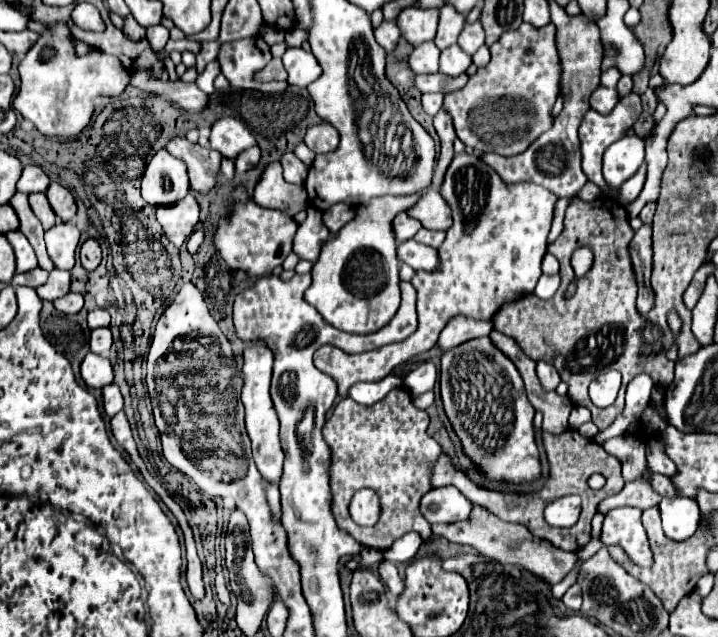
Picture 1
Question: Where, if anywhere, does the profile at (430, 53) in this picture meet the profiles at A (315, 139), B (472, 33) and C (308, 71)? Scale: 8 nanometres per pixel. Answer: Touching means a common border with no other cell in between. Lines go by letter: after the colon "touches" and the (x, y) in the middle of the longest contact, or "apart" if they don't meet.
A: apart
B: apart
C: apart

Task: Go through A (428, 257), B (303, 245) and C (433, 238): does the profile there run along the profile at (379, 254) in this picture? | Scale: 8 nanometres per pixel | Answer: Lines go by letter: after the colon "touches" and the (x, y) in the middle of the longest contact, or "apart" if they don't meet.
A: touches (396, 254)
B: touches (321, 248)
C: apart

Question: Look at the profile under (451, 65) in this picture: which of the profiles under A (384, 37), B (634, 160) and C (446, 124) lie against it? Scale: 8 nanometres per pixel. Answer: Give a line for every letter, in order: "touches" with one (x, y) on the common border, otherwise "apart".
A: apart
B: apart
C: apart

